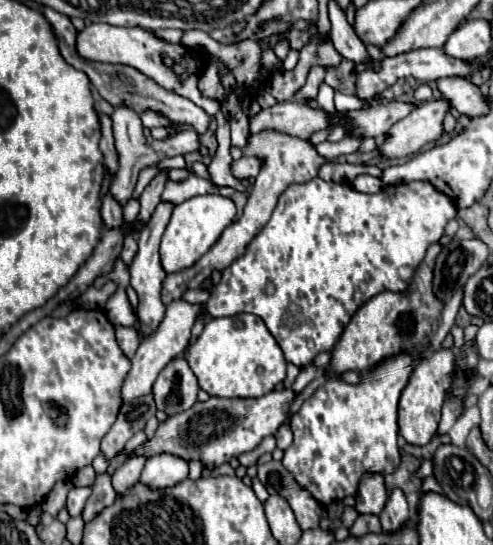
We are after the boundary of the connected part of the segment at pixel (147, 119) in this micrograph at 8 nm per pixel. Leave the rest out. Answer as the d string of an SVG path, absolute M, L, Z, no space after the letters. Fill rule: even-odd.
M142 112L140 120L144 128L154 128L154 126L172 126L172 120L168 116L160 116L160 112Z

